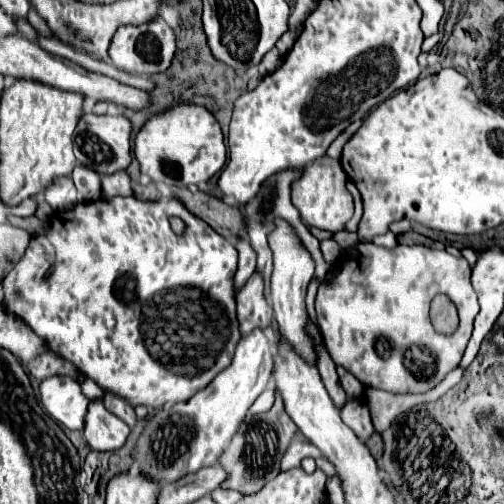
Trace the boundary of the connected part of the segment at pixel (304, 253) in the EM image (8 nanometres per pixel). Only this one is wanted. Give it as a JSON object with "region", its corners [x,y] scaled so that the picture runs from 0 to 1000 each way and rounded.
{"region":[[[562,435],[546,438],[546,454],[534,466],[534,490],[542,498],[542,522],[546,522],[542,550],[538,550],[538,605],[546,617],[546,633],[554,641],[562,669],[585,688],[585,696],[613,720],[625,720],[621,681],[605,657],[605,645],[609,645],[605,581],[609,581],[609,565],[617,562],[621,542],[625,542],[625,518],[621,518],[617,502],[605,494],[605,486],[597,482],[597,474],[589,470],[589,458]]]}

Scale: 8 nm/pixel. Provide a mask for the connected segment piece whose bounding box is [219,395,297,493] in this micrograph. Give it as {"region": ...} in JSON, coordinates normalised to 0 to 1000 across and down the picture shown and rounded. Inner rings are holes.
{"region":[[[550,784],[546,804],[522,823],[522,835],[482,835],[470,863],[462,867],[454,891],[438,903],[435,923],[454,938],[454,946],[438,958],[446,970],[466,970],[474,978],[510,978],[526,958],[534,958],[542,946],[558,935],[558,907],[577,883],[577,871],[585,863],[589,847],[577,835],[577,827],[562,812],[562,792]]]}

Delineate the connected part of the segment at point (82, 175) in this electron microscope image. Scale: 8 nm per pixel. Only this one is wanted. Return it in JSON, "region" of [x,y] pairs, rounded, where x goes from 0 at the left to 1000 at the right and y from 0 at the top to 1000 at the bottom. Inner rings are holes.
{"region":[[[153,327],[141,343],[141,355],[153,371],[157,399],[188,399],[200,391],[200,347],[185,343],[185,335],[169,335],[169,327]]]}

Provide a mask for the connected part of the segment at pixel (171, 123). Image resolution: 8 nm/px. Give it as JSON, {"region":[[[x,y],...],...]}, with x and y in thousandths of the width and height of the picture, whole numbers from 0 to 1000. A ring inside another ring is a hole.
{"region":[[[347,204],[343,212],[300,228],[268,268],[268,312],[280,343],[296,347],[308,363],[339,371],[379,371],[415,359],[446,327],[442,264],[415,216],[387,204]]]}

